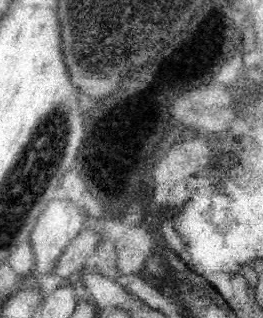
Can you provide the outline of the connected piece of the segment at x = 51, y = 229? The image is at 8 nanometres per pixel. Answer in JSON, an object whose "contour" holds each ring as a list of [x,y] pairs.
{"contour":[[[63,199],[48,204],[38,216],[30,232],[34,262],[39,274],[51,276],[57,258],[65,247],[83,230],[85,220],[72,201]]]}

